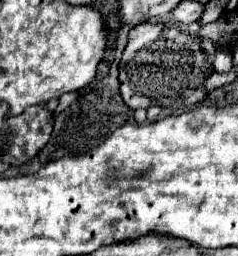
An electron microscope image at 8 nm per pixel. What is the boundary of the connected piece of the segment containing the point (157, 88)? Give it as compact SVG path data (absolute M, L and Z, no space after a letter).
M146 21L128 33L128 43L120 59L120 93L130 109L148 109L154 103L186 111L204 99L202 81L208 73L212 73L212 65L204 61L198 39L182 33L178 27Z

